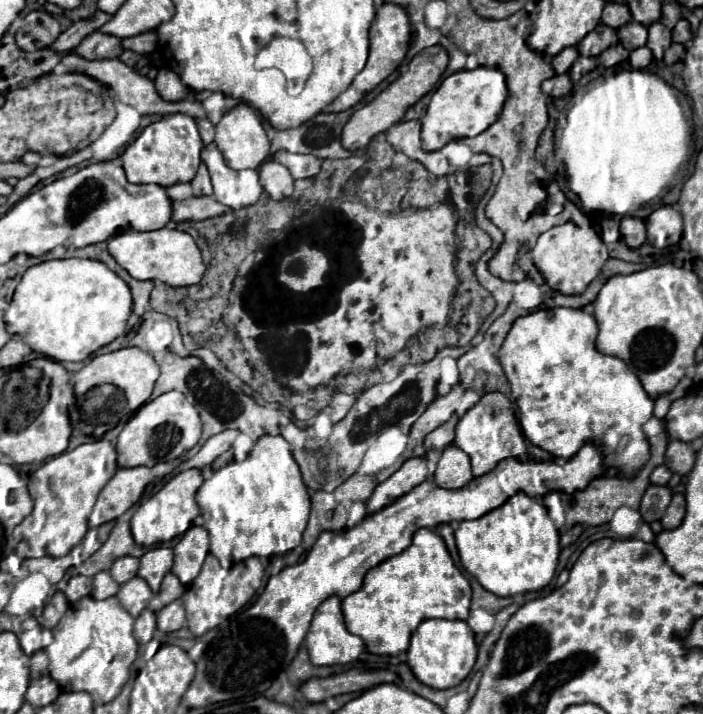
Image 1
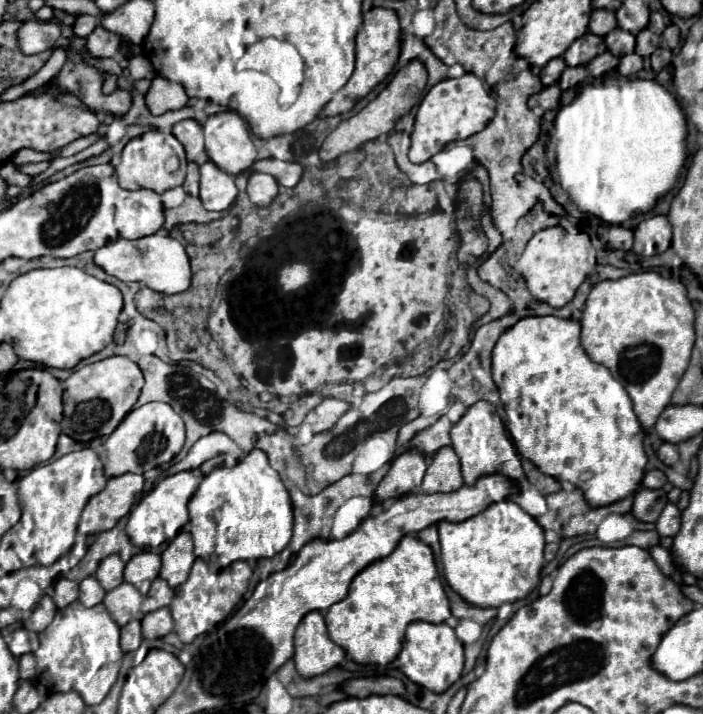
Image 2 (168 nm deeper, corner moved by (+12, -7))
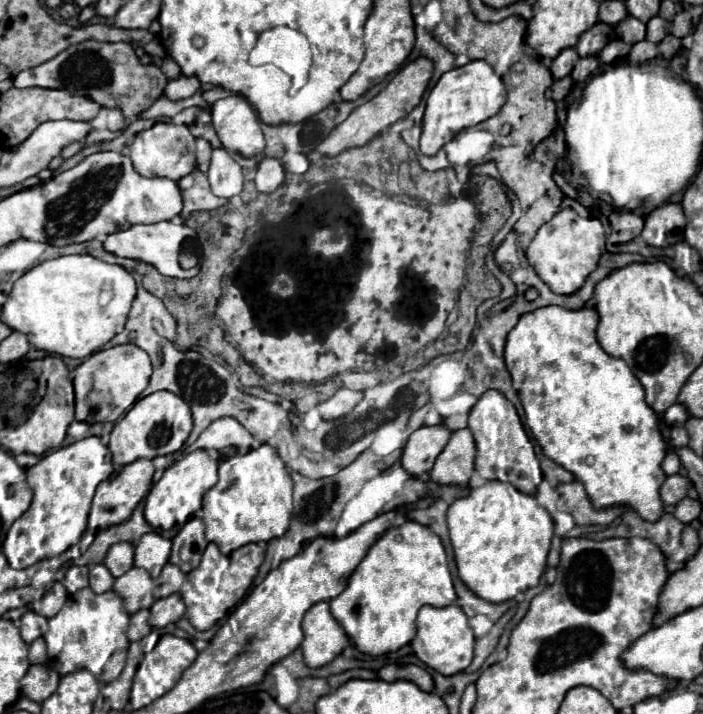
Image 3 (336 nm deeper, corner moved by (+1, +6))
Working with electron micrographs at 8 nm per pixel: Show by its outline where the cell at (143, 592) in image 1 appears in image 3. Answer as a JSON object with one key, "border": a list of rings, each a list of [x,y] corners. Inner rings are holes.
{"border":[[[133,566],[129,572],[119,576],[113,584],[113,592],[123,600],[123,610],[127,614],[135,614],[139,608],[151,608],[153,598],[153,580],[147,570]]]}

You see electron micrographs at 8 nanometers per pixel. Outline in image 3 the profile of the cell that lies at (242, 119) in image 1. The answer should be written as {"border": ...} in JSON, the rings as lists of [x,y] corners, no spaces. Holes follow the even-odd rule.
{"border":[[[239,94],[217,100],[211,106],[213,128],[223,144],[223,148],[243,156],[253,158],[263,152],[265,138],[259,126],[259,118],[253,106]]]}

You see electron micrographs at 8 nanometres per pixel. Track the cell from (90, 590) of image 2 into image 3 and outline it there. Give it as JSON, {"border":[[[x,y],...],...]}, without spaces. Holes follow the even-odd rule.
{"border":[[[95,564],[91,566],[91,572],[89,572],[89,586],[93,592],[101,594],[101,592],[107,592],[111,590],[115,578],[111,576],[111,572],[103,566],[103,564]]]}

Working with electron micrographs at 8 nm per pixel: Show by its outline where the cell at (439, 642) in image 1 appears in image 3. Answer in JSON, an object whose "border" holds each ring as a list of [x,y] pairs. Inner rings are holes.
{"border":[[[423,606],[417,614],[417,636],[413,638],[411,646],[413,652],[421,662],[425,662],[429,668],[451,676],[457,672],[463,672],[471,660],[473,660],[473,644],[475,636],[473,630],[467,622],[465,612],[457,606],[445,606],[445,608],[435,608],[435,606]]]}

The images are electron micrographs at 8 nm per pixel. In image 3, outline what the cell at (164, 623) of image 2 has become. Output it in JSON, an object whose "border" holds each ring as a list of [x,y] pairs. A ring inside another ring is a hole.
{"border":[[[171,594],[167,598],[155,600],[155,604],[151,606],[151,618],[149,624],[153,628],[165,628],[171,622],[177,622],[185,616],[185,604],[181,600],[179,594]]]}

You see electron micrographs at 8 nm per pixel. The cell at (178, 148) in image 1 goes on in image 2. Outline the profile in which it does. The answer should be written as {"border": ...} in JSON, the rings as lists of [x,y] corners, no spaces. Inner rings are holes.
{"border":[[[152,129],[132,141],[122,151],[120,165],[116,167],[118,185],[122,189],[134,191],[134,189],[152,189],[156,193],[164,193],[168,189],[174,189],[184,183],[186,177],[186,155],[182,143],[172,133],[162,133],[158,129]]]}

